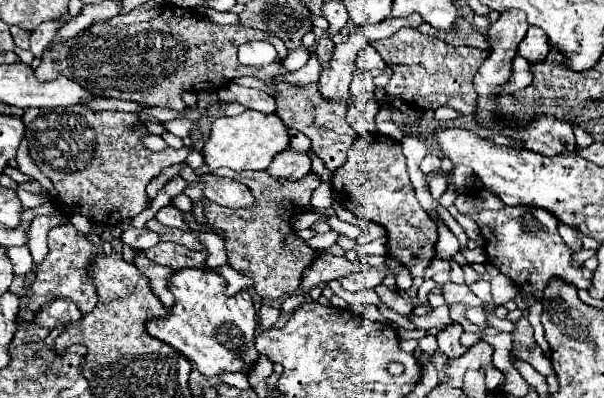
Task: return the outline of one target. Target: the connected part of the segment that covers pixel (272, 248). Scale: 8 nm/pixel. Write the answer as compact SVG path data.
M220 168L214 174L234 178L246 184L258 200L258 206L234 210L234 208L222 208L214 202L208 202L202 194L204 184L188 184L184 190L184 194L192 198L192 202L196 200L204 202L204 214L210 226L226 234L228 264L254 280L254 290L262 300L276 300L286 294L294 294L296 288L300 286L302 272L314 262L314 258L320 252L306 246L306 242L296 236L296 230L290 226L290 212L292 212L292 206L300 208L310 204L310 194L312 190L320 186L320 178L310 172L300 182L276 182L274 178L268 178L264 170L262 172L232 172L228 168Z

